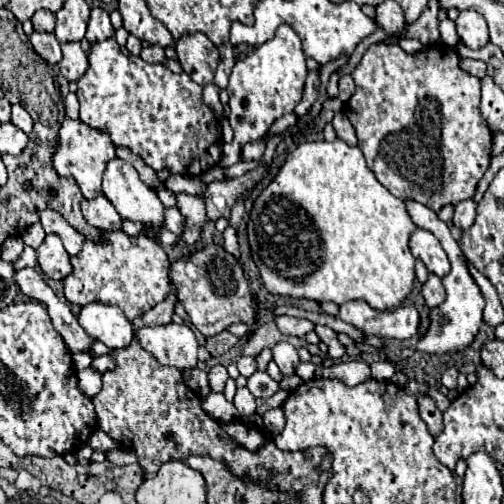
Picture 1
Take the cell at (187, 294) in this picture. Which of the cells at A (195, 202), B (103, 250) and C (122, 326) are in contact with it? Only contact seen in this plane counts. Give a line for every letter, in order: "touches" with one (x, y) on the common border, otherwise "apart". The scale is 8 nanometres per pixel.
A: touches (191, 254)
B: touches (168, 273)
C: apart

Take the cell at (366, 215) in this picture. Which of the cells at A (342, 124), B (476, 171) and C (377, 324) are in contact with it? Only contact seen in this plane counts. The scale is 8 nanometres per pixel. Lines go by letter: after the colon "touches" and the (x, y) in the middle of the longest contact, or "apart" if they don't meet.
A: touches (346, 142)
B: touches (375, 176)
C: touches (369, 305)

